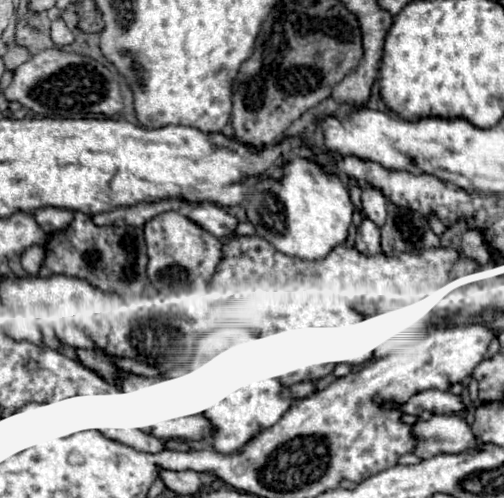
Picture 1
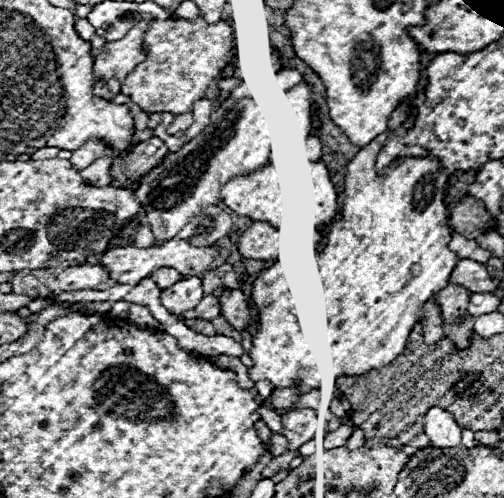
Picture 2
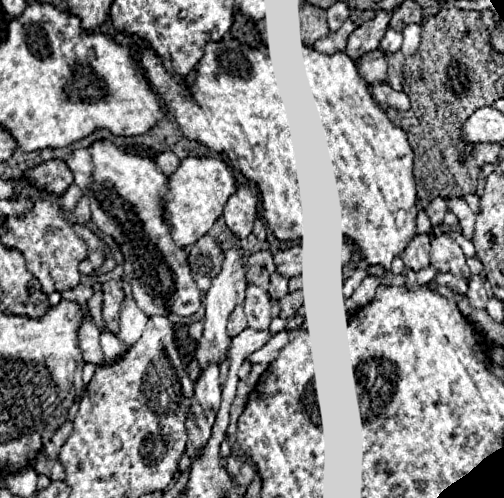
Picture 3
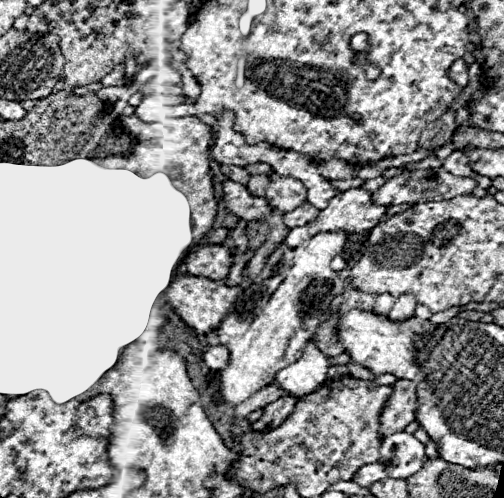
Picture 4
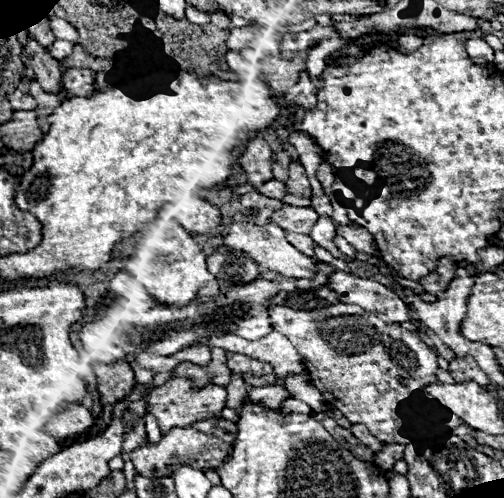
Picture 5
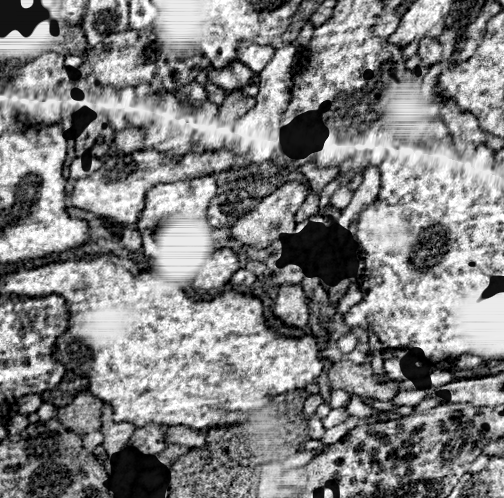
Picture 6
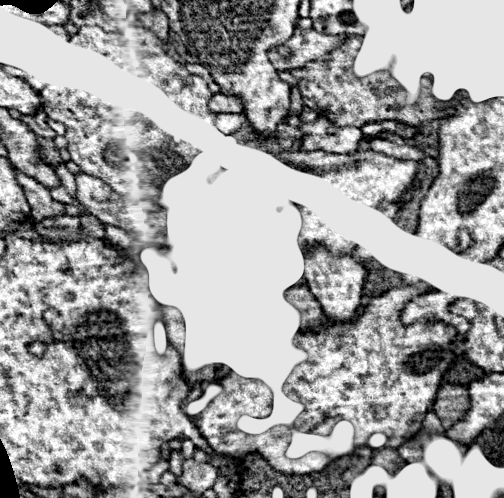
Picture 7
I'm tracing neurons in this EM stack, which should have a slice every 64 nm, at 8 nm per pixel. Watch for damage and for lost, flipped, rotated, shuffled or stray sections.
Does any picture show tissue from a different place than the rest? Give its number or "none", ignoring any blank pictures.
1

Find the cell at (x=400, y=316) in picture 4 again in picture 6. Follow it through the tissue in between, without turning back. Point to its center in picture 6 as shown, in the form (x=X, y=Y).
(x=232, y=78)

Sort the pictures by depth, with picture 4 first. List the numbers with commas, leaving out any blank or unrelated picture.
4, 7, 2, 3, 5, 6

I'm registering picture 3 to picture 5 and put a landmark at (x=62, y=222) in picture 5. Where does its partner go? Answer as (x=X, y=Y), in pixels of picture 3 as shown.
(x=204, y=89)

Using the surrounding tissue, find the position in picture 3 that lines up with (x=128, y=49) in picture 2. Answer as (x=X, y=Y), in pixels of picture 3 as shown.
(x=9, y=277)

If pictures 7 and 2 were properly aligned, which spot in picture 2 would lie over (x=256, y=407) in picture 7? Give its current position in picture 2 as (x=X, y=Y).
(x=296, y=342)

